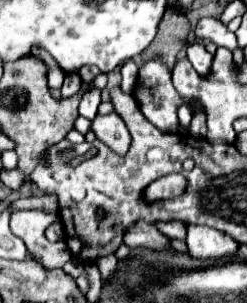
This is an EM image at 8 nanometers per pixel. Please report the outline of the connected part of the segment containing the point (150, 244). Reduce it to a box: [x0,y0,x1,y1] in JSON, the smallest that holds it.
[125,222,169,250]

